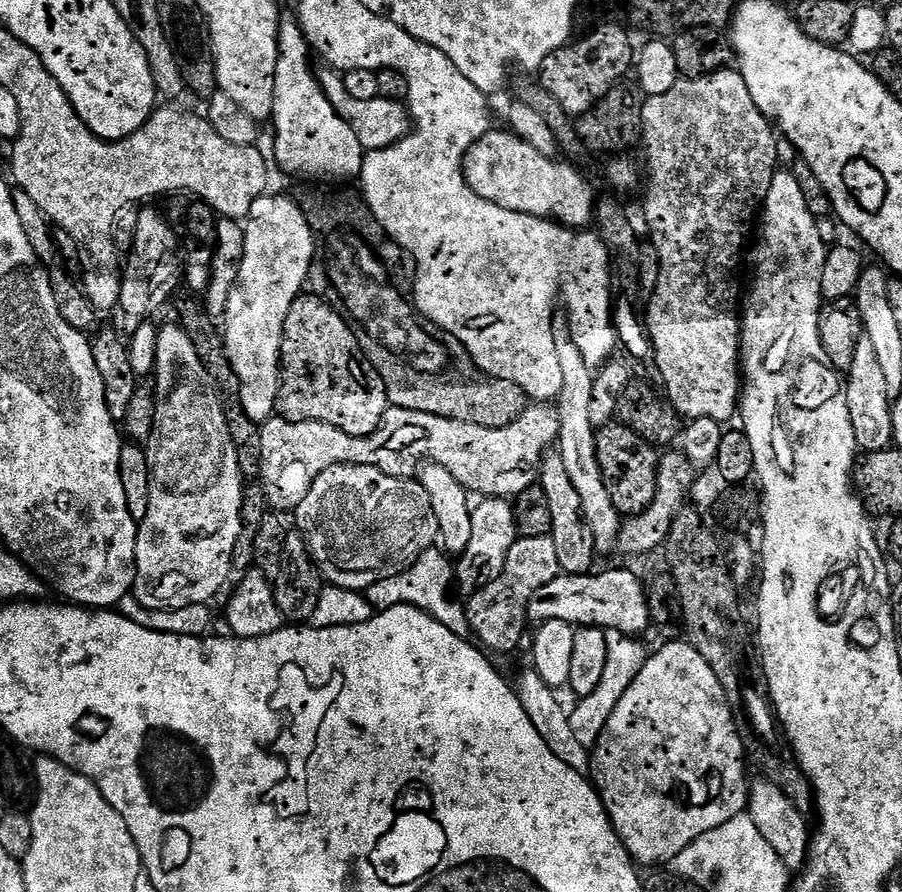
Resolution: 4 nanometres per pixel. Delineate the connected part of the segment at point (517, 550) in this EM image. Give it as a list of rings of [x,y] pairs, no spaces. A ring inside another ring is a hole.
[[[548,536],[517,538],[514,546],[510,546],[510,554],[506,554],[506,566],[502,566],[498,578],[483,588],[477,588],[473,596],[467,597],[466,611],[471,635],[476,635],[475,639],[489,653],[514,651],[524,640],[530,598],[534,598],[534,594],[538,594],[546,582],[554,582],[558,575],[561,575],[558,554],[554,542]]]

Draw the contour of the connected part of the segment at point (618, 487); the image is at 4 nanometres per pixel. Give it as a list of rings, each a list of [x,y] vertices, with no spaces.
[[[613,422],[597,431],[596,454],[606,484],[606,494],[610,494],[610,502],[620,511],[621,517],[635,518],[652,505],[656,497],[660,464],[660,456],[653,445],[634,434],[634,430],[625,424]]]

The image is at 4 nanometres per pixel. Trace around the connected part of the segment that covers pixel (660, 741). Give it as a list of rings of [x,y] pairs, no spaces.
[[[689,642],[664,644],[653,656],[651,653],[645,659],[638,678],[634,678],[630,690],[626,690],[626,694],[622,694],[618,706],[614,706],[614,714],[610,714],[610,718],[604,723],[602,734],[598,738],[595,748],[591,749],[590,761],[594,787],[599,792],[600,800],[608,812],[612,829],[618,834],[618,838],[624,843],[624,849],[637,865],[667,865],[675,856],[682,854],[682,850],[686,850],[686,846],[690,846],[690,842],[702,838],[702,834],[706,834],[718,826],[730,822],[730,818],[741,815],[748,807],[750,772],[746,767],[744,748],[738,730],[735,728],[735,719],[731,714],[730,706],[727,705],[726,694],[723,693],[723,688],[719,685],[718,678],[715,677],[714,670],[707,665],[706,658],[702,657],[695,646]]]

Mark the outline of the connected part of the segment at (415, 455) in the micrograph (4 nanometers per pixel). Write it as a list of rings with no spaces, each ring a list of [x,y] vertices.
[[[536,402],[524,409],[521,416],[514,422],[510,422],[510,426],[502,426],[501,428],[487,428],[486,426],[474,426],[474,422],[454,422],[450,418],[438,418],[434,414],[422,414],[418,410],[402,410],[401,408],[389,407],[386,414],[382,418],[382,422],[378,426],[378,430],[374,430],[374,434],[369,436],[351,436],[342,430],[338,430],[329,424],[322,422],[314,422],[313,420],[303,420],[302,422],[294,422],[293,420],[285,420],[283,416],[273,415],[271,420],[265,420],[260,424],[260,449],[262,450],[262,458],[260,459],[260,470],[258,473],[258,483],[264,488],[264,499],[269,509],[277,508],[280,512],[295,513],[296,507],[300,505],[300,500],[306,498],[306,494],[310,490],[310,486],[318,478],[318,474],[322,474],[326,470],[330,470],[339,464],[361,464],[362,466],[374,466],[378,470],[382,470],[387,476],[398,476],[408,478],[413,475],[425,462],[437,464],[446,470],[450,470],[450,474],[454,474],[454,478],[458,478],[458,482],[470,494],[477,492],[480,498],[515,498],[524,493],[528,488],[533,487],[537,483],[538,473],[540,472],[540,464],[543,462],[546,453],[560,439],[560,410],[559,407],[553,406],[548,402]]]

